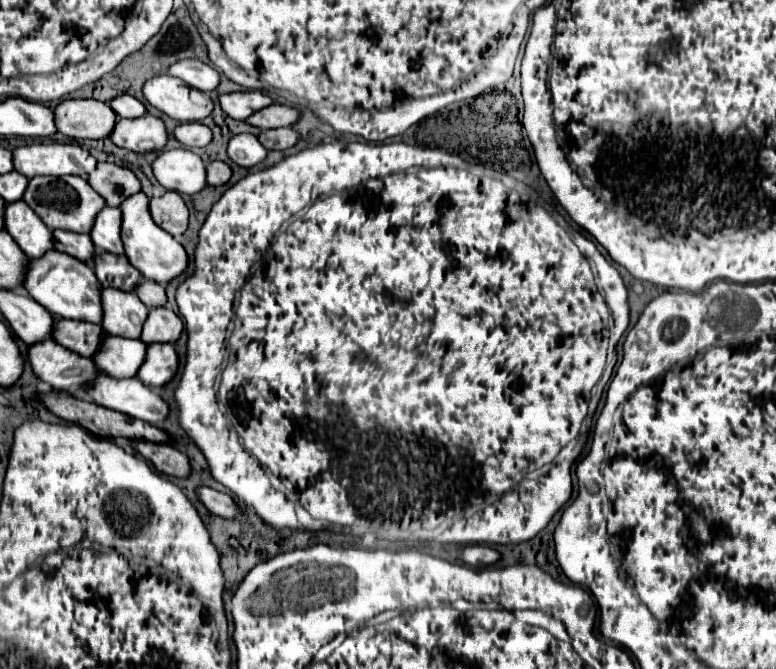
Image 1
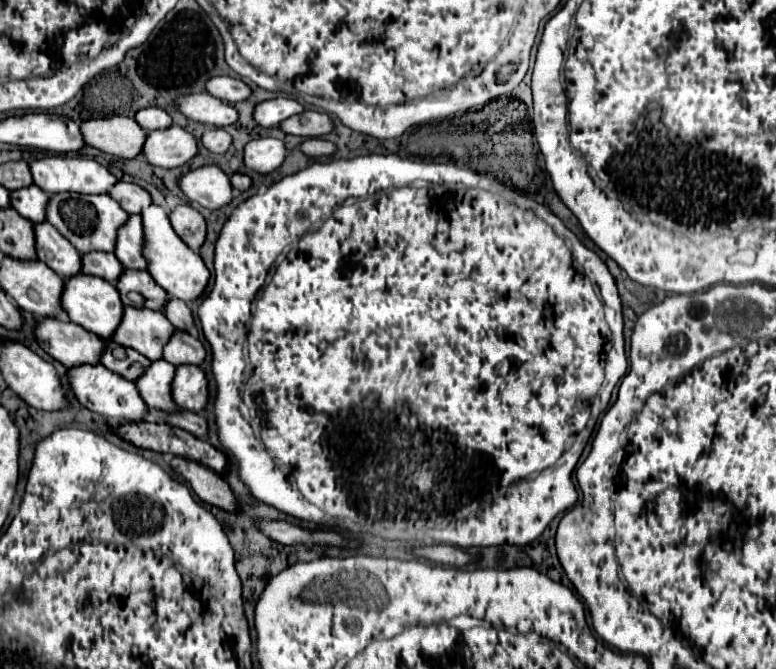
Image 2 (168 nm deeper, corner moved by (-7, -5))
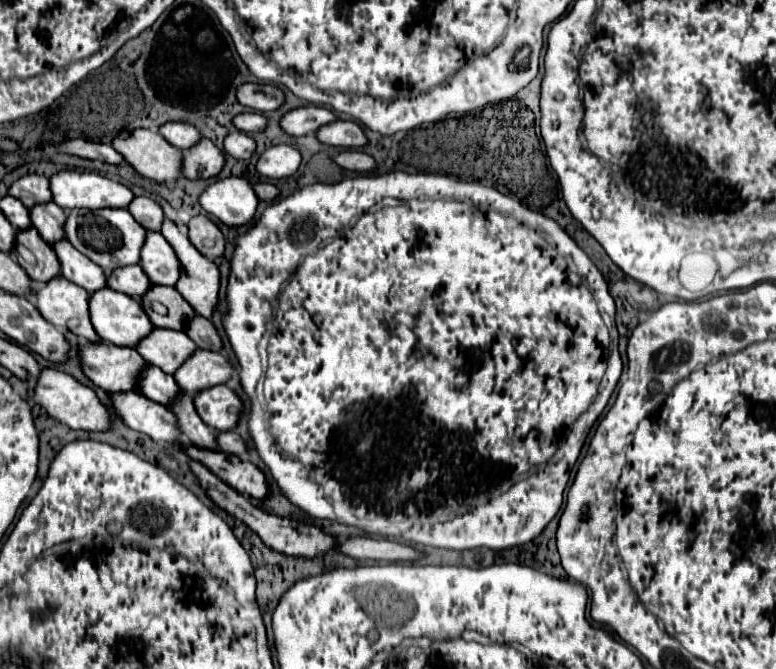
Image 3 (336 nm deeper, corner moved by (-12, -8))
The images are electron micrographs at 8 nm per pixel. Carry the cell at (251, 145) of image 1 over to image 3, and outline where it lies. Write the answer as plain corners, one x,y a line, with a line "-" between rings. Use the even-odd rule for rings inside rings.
287,144
271,146
263,152
257,162
257,172
267,178
287,178
297,172
301,164
301,154

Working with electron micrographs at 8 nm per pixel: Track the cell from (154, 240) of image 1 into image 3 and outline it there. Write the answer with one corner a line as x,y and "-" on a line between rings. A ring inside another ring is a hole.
165,220
163,222
163,228
161,228
161,234
165,236
165,240
173,246
177,258
181,260
181,280
177,282
177,290
181,292
181,296
195,308
197,314
205,316
207,320
211,320
213,316
213,310
217,308
217,302
219,302
219,284
221,284
221,276
219,276
219,268
209,262
203,254
199,254
199,250
189,242
187,236
183,236
177,226
171,222
171,220

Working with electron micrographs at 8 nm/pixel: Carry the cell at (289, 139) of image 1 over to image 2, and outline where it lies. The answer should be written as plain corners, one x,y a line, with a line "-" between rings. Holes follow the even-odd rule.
312,137
312,139
304,139
304,143
300,145
300,151
308,157
322,157
322,155
332,155
336,151
336,147
330,141

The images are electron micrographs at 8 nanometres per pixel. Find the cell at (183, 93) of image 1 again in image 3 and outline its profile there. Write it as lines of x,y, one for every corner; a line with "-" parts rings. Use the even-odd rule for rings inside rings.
251,112
251,114
239,114
233,124
247,134
255,134
255,132
263,132
267,128
267,116
259,114
259,112

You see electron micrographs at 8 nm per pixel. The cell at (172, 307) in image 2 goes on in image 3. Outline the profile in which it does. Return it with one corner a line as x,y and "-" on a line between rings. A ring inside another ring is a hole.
195,316
187,326
187,336
201,348
201,350
213,350
219,352
223,348
221,336
217,334
217,328
203,316

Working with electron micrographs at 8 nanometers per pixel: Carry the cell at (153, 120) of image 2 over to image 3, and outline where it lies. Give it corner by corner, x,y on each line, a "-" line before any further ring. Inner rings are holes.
173,122
173,124
163,124
159,130
175,148
187,152
189,148
193,148
203,136
201,132
185,122

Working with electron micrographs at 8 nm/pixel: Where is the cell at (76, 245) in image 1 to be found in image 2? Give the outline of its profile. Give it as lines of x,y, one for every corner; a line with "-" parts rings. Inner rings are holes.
86,253
82,255
82,271
114,283
118,281
124,267
120,267
120,261
116,261
114,253

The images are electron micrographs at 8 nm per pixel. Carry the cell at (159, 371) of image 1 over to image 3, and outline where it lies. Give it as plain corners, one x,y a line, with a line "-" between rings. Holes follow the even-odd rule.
215,386
197,394
195,408
207,426
227,432
239,424
243,402
231,388

